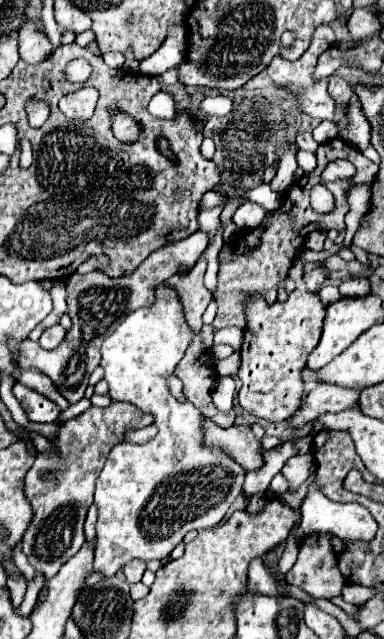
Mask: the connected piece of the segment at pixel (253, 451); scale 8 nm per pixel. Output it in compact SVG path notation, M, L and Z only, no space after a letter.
M204 418L204 436L204 444L224 450L224 454L230 454L230 458L242 468L256 470L262 466L262 448L248 424L220 428L212 420Z

